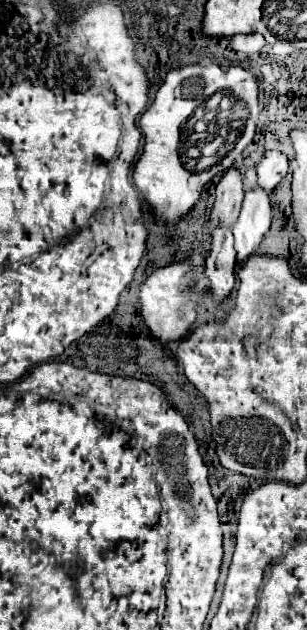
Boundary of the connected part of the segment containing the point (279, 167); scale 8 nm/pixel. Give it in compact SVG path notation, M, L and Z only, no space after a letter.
M265 151L263 159L257 163L257 185L265 191L271 191L285 175L287 175L289 163L287 157L281 151Z

